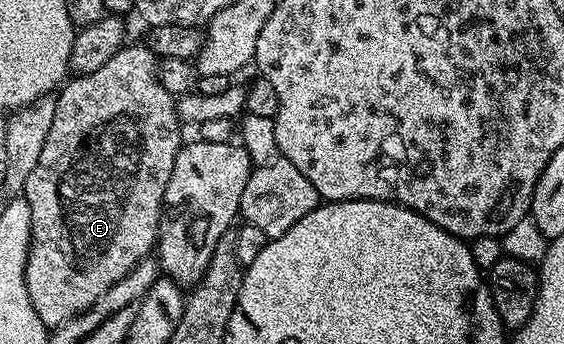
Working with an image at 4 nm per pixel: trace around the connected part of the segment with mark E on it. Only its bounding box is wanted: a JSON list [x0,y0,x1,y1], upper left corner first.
[21,44,181,328]

